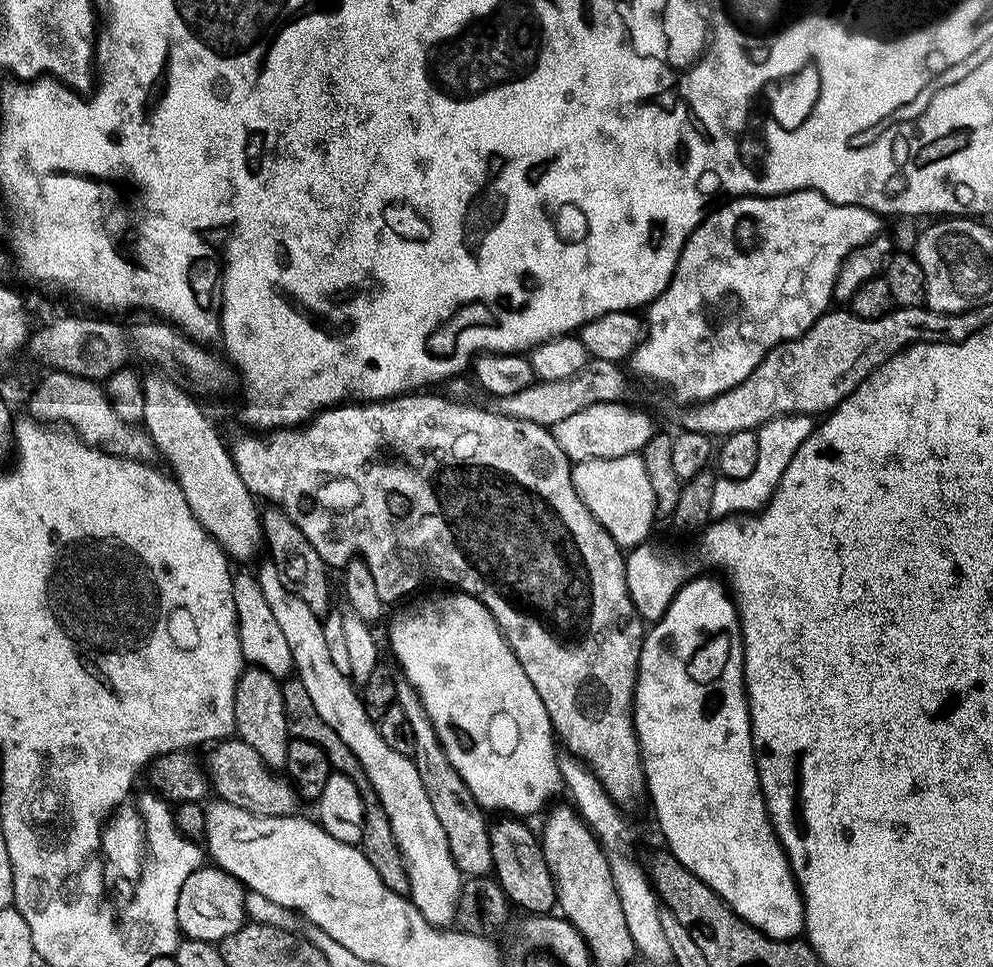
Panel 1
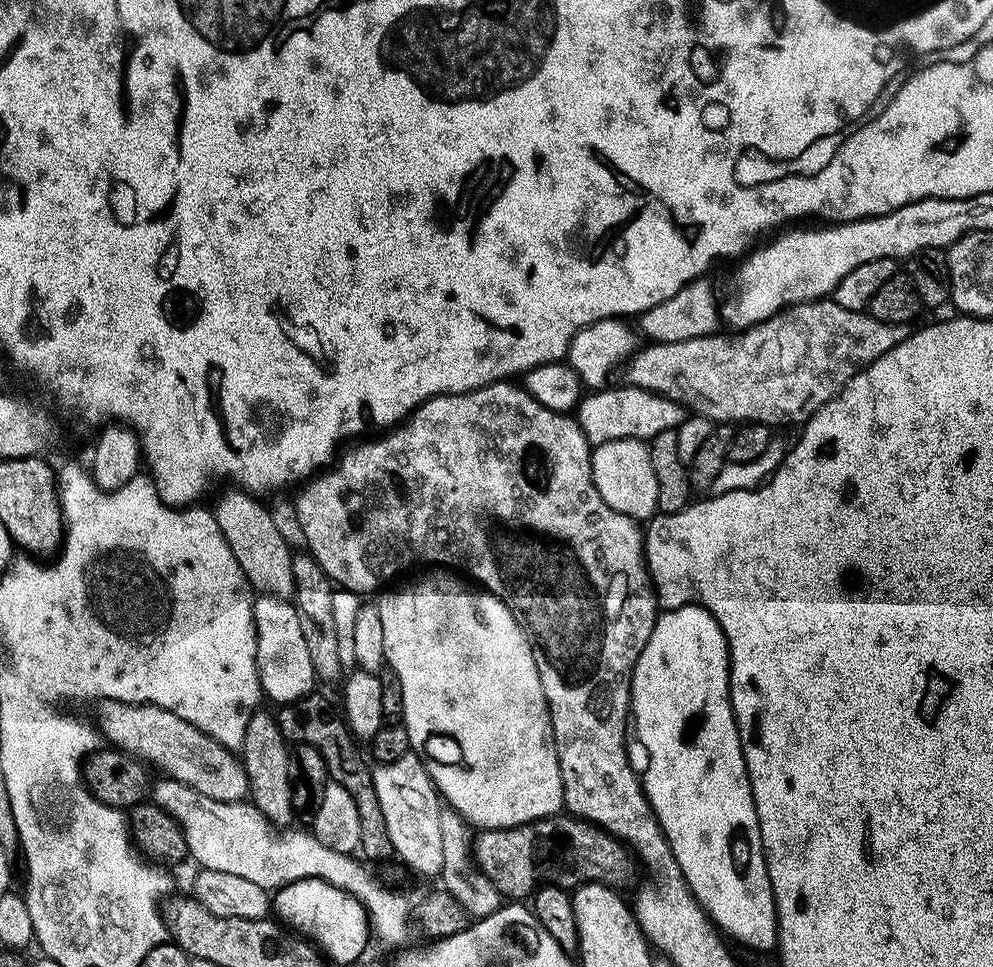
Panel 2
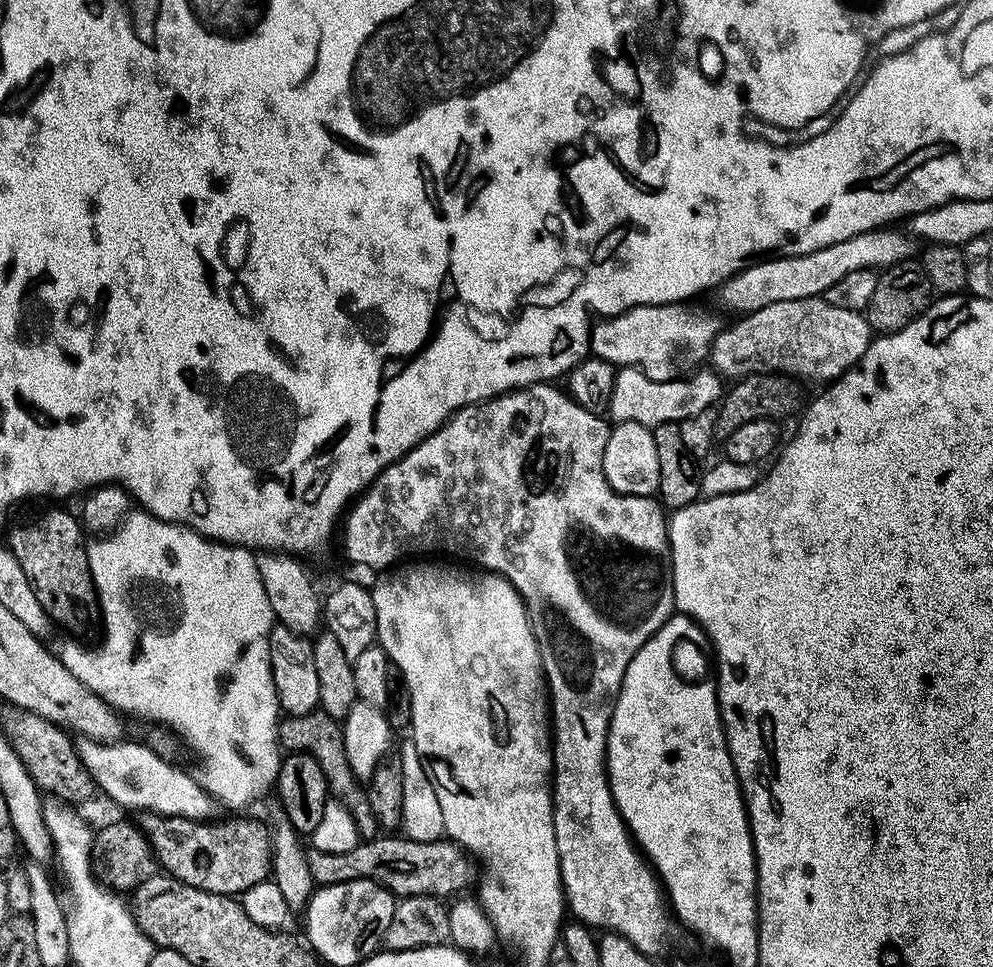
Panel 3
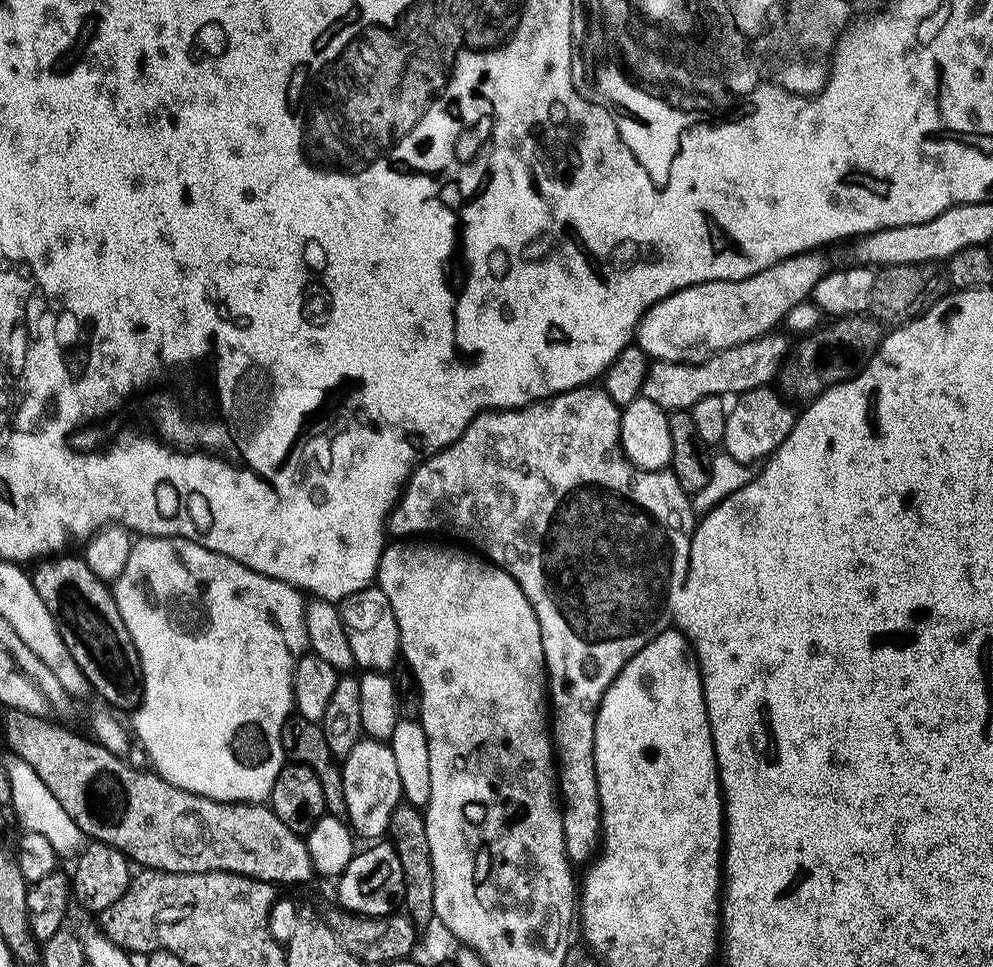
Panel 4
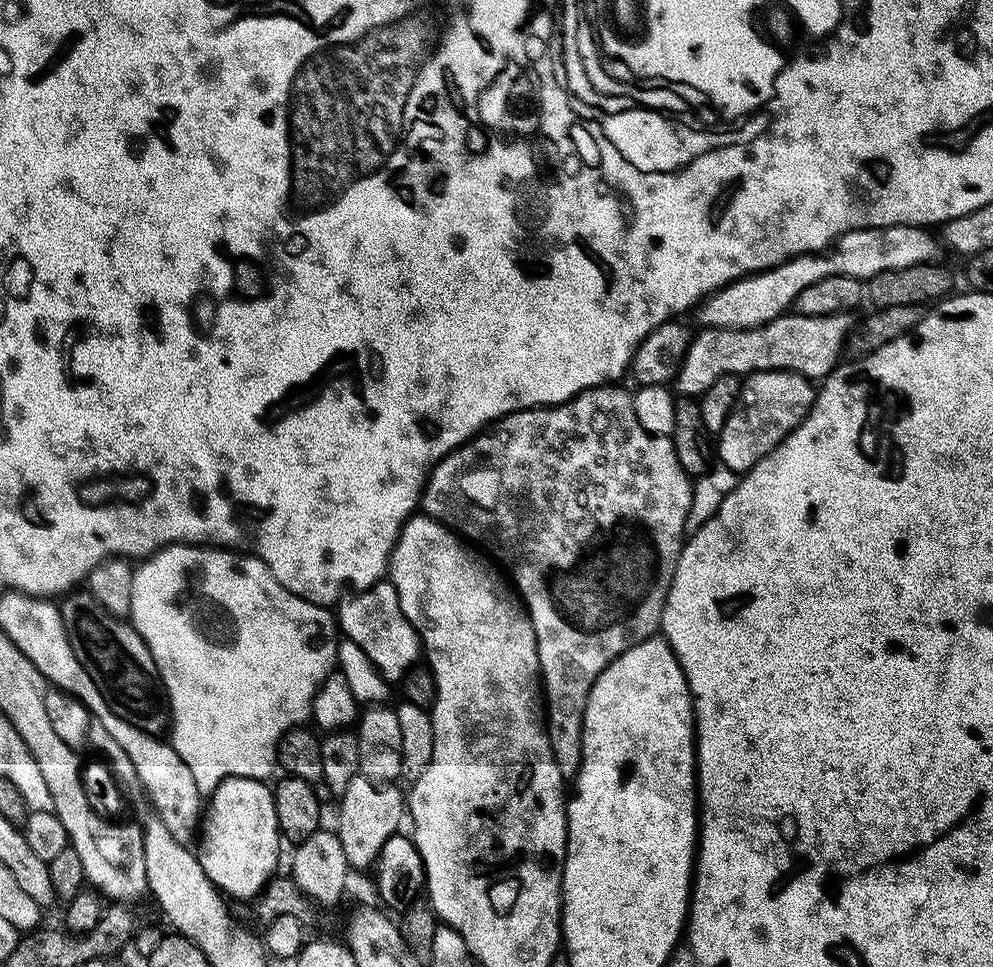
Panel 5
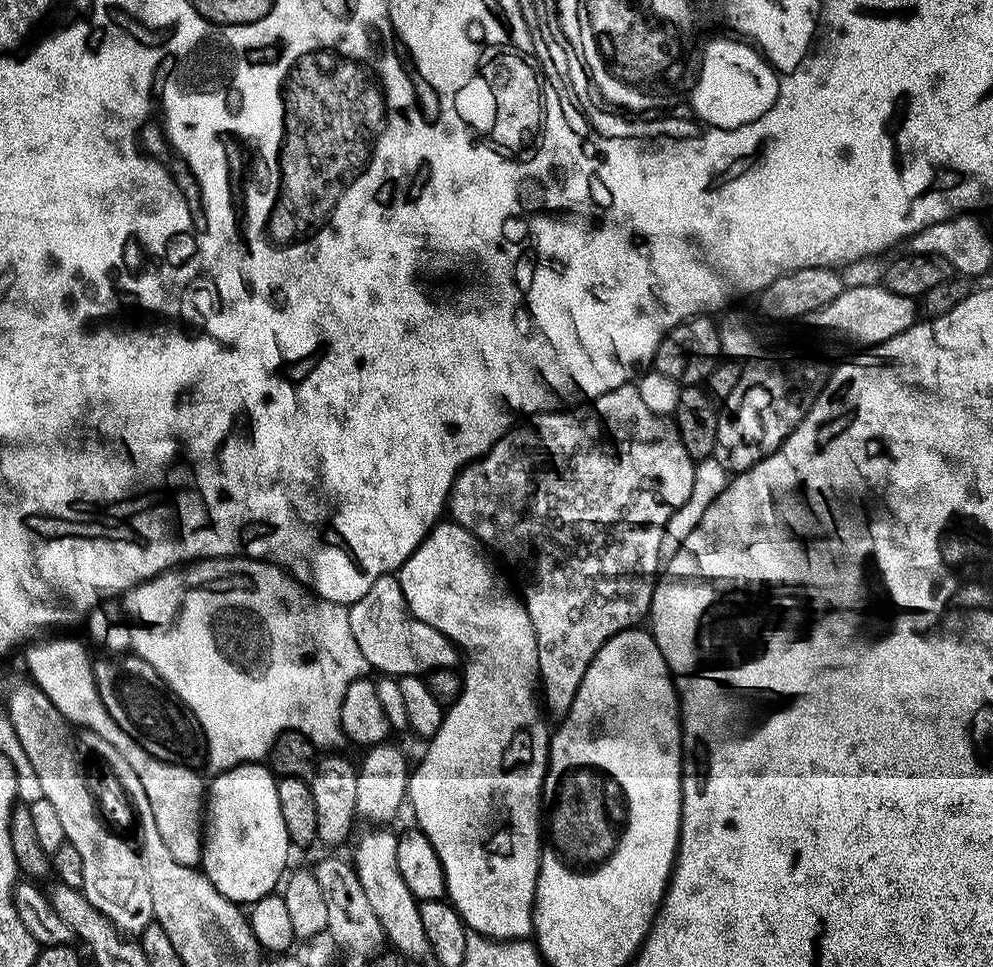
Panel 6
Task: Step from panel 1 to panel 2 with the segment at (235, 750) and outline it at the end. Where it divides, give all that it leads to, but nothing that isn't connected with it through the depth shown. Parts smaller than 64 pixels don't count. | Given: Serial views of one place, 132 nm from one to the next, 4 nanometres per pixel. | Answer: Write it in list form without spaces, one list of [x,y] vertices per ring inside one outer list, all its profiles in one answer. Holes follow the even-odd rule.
[[[105,700],[99,705],[96,716],[100,719],[98,732],[109,740],[113,749],[126,752],[147,762],[153,769],[161,768],[165,777],[206,794],[218,802],[243,801],[249,795],[248,775],[241,757],[233,749],[222,746],[210,734],[198,730],[186,718],[178,718],[170,710],[153,704],[126,704]]]

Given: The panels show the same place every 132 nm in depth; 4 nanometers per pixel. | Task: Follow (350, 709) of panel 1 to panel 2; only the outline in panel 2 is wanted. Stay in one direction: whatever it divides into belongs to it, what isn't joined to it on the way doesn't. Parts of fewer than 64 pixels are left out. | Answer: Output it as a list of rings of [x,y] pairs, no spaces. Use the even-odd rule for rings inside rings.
[[[413,751],[407,752],[405,756],[389,764],[377,763],[372,768],[372,777],[395,855],[401,856],[405,866],[413,868],[420,876],[439,877],[443,864],[439,826],[442,797],[424,768],[423,759]]]

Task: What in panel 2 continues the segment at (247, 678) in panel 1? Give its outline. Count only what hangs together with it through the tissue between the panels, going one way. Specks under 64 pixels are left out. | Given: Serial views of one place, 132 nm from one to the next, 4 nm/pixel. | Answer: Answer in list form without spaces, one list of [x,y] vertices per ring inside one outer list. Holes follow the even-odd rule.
[[[271,711],[253,712],[246,726],[246,738],[242,749],[242,763],[248,775],[250,800],[256,805],[257,810],[280,830],[287,829],[291,825],[288,823],[291,822],[292,816],[294,817],[290,786],[291,757],[289,741],[284,739],[275,715]]]

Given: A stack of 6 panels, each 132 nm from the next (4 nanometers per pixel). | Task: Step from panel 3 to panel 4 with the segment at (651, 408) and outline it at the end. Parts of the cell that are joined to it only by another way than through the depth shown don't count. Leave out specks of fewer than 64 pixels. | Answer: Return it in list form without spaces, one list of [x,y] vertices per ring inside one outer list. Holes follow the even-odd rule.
[[[776,335],[759,336],[757,340],[742,342],[721,352],[713,352],[711,356],[695,364],[649,363],[642,394],[671,414],[690,410],[707,396],[728,398],[731,397],[731,392],[743,394],[753,388],[771,385],[779,377],[780,366],[790,351],[790,340],[789,344],[787,340],[789,337]]]

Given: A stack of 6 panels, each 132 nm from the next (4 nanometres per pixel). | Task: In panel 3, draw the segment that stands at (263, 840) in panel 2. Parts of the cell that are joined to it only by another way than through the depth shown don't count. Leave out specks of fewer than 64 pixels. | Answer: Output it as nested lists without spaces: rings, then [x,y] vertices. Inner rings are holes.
[[[80,738],[75,741],[76,753],[81,762],[86,766],[96,783],[97,789],[105,792],[116,804],[126,808],[144,808],[149,813],[157,816],[185,816],[191,820],[208,820],[211,817],[213,797],[208,795],[204,785],[195,775],[187,776],[180,768],[175,768],[168,760],[163,760],[152,748],[144,744],[135,744],[131,738],[115,741],[111,744],[101,744],[99,740]]]

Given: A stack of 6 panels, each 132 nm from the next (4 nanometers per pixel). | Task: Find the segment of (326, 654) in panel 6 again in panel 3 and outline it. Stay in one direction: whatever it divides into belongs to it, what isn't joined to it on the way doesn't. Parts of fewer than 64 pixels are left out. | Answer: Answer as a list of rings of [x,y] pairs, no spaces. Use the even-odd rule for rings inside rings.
[[[132,510],[128,515],[120,521],[120,525],[111,534],[101,535],[99,538],[93,539],[88,544],[88,561],[90,562],[90,574],[92,581],[96,587],[96,598],[98,601],[99,615],[104,615],[104,641],[97,648],[87,648],[86,645],[80,644],[84,642],[72,642],[76,644],[68,644],[64,649],[59,649],[58,655],[60,661],[66,666],[66,670],[70,670],[70,674],[74,674],[74,678],[78,678],[78,682],[82,682],[90,690],[94,690],[94,694],[98,694],[106,703],[111,704],[117,712],[121,714],[129,714],[133,712],[136,716],[149,716],[152,720],[161,720],[164,724],[176,724],[176,732],[200,755],[200,772],[198,771],[198,779],[204,785],[204,789],[208,795],[220,800],[224,804],[233,804],[236,808],[244,808],[251,800],[256,800],[264,791],[271,789],[276,782],[276,775],[280,769],[282,759],[282,749],[278,739],[278,725],[282,719],[280,711],[280,703],[278,702],[278,694],[272,691],[274,686],[274,678],[270,670],[270,638],[272,637],[273,628],[277,627],[278,621],[274,610],[271,609],[270,599],[266,596],[266,588],[263,586],[262,578],[259,576],[258,566],[256,565],[256,556],[247,548],[241,548],[239,544],[221,544],[218,540],[210,540],[207,536],[203,536],[201,532],[195,532],[193,528],[189,528],[186,524],[174,524],[170,520],[160,520],[157,516],[153,516],[147,510]]]

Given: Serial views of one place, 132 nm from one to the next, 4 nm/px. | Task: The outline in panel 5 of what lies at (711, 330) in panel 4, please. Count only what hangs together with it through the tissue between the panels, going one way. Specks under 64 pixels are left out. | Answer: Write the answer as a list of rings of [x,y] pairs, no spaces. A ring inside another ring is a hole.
[[[895,224],[894,226],[886,226],[885,228],[859,228],[853,232],[848,232],[845,236],[840,236],[834,241],[834,243],[819,251],[819,252],[804,252],[800,256],[795,256],[792,260],[787,260],[784,264],[775,264],[773,268],[767,268],[764,272],[753,272],[751,276],[743,277],[739,280],[735,280],[733,284],[728,284],[724,288],[721,288],[719,292],[712,293],[699,305],[698,313],[700,312],[701,325],[704,328],[758,328],[762,324],[769,324],[770,321],[776,320],[779,316],[785,315],[795,305],[798,294],[802,294],[802,290],[806,290],[806,286],[814,286],[814,282],[822,282],[822,278],[830,278],[831,276],[849,276],[855,280],[861,282],[867,282],[872,277],[882,274],[886,270],[902,270],[902,266],[914,266],[915,264],[930,264],[941,259],[940,248],[942,244],[939,239],[936,240],[931,236],[927,227],[919,224]]]

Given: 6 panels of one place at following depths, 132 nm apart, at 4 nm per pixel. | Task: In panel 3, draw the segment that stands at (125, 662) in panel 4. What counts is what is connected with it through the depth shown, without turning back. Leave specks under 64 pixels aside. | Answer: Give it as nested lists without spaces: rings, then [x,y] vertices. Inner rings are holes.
[[[52,508],[49,512],[44,512],[41,516],[36,516],[33,520],[28,520],[25,524],[16,524],[8,532],[6,545],[12,552],[18,564],[22,566],[22,571],[26,574],[26,579],[30,582],[30,587],[34,590],[34,595],[44,611],[48,612],[48,617],[52,622],[61,624],[68,632],[73,632],[73,637],[80,638],[88,628],[88,619],[92,612],[97,611],[98,601],[96,598],[96,587],[90,574],[90,562],[88,561],[88,544],[86,543],[85,529],[81,521],[76,520],[64,508]]]

